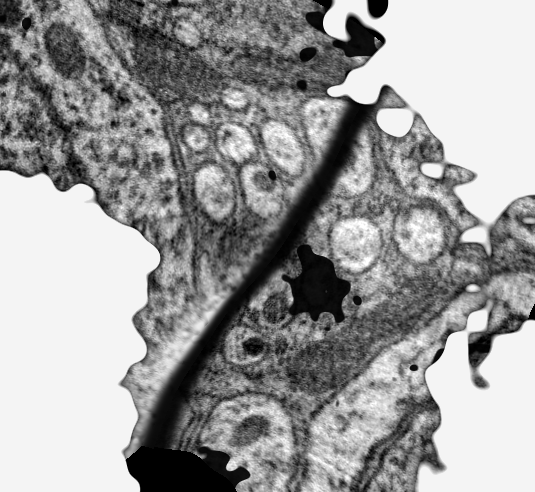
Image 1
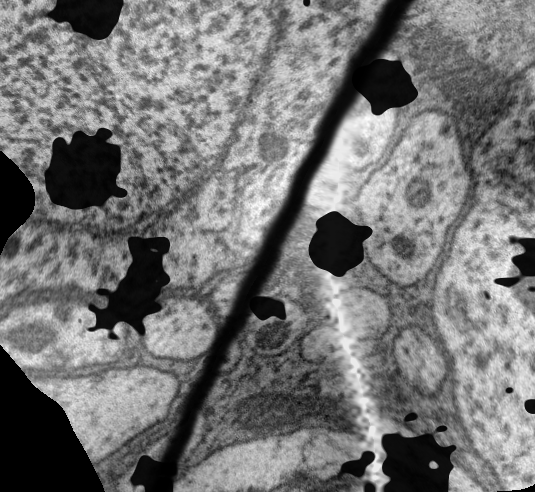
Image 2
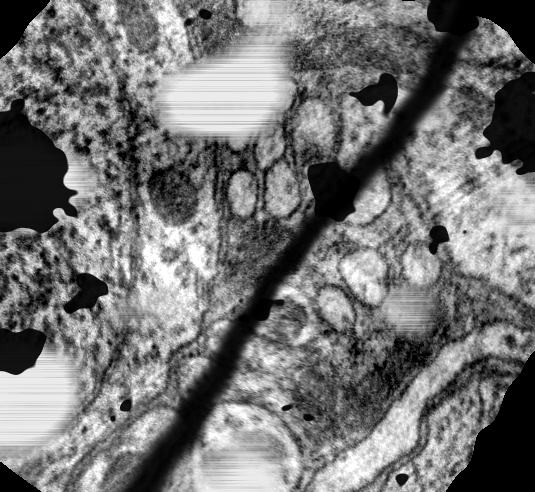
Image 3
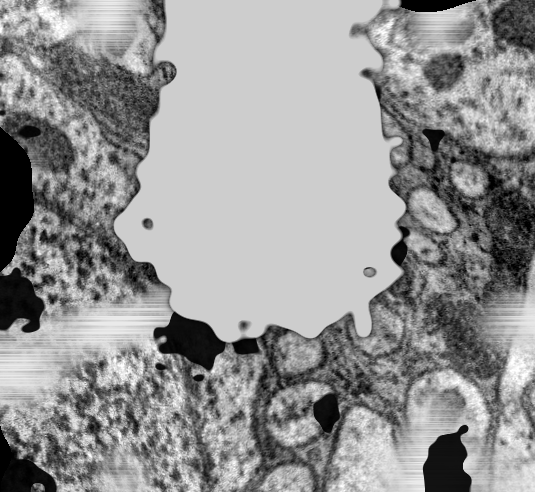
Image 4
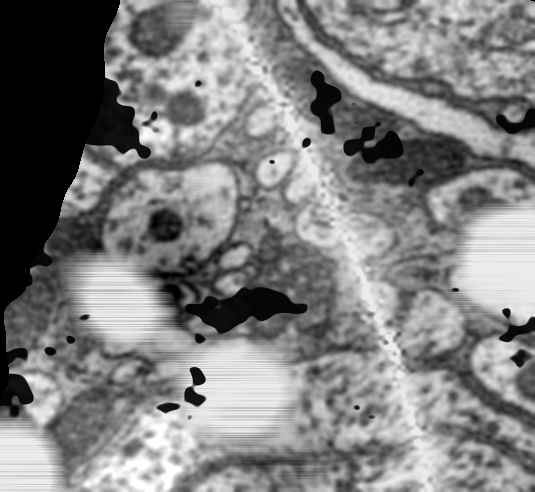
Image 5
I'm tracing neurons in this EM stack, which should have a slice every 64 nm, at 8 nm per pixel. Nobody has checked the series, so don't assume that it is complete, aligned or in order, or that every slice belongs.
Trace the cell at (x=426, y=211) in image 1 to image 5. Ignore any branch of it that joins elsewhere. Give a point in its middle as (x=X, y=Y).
(x=259, y=121)

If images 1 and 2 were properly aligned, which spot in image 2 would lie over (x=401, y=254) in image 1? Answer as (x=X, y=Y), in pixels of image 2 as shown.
(x=390, y=358)

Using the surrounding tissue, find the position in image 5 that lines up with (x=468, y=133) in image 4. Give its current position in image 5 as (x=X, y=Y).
(x=231, y=107)

